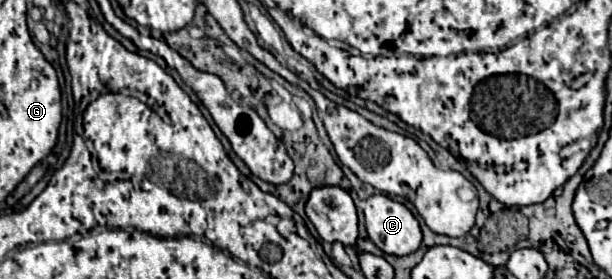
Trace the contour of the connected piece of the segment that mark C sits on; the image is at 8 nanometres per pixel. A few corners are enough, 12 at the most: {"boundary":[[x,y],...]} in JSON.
{"boundary":[[389,199],[365,201],[369,239],[385,253],[421,245],[413,213]]}

